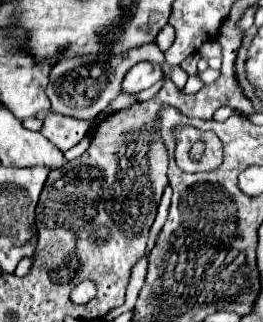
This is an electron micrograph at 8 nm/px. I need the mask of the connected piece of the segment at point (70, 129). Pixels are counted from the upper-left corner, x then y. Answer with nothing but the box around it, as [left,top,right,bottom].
[40,114,90,152]

